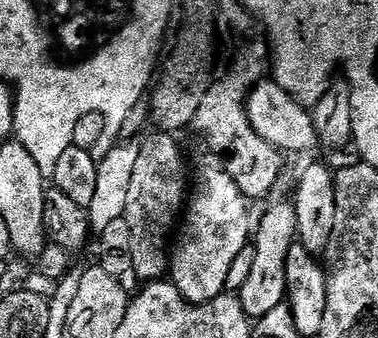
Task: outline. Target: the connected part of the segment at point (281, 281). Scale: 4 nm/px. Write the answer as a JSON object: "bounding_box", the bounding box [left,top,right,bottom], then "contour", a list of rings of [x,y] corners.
{"bounding_box":[237,201,297,320],"contour":[[[290,201],[279,202],[271,206],[263,214],[263,219],[258,219],[253,230],[253,268],[249,272],[249,280],[239,291],[237,297],[243,305],[243,310],[248,318],[258,320],[265,317],[273,308],[284,305],[287,297],[287,281],[285,280],[285,264],[289,260],[289,248],[296,245],[297,216],[295,207]]]}

